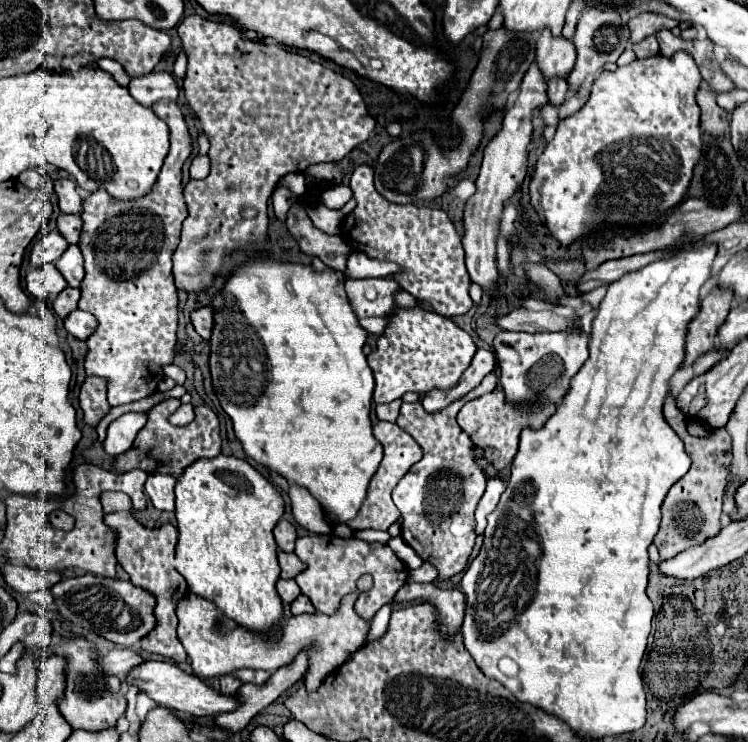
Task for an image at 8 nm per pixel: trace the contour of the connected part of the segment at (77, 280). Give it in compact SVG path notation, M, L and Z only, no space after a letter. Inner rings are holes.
M72 245L66 249L66 253L54 263L56 269L62 273L62 277L66 279L66 283L70 287L80 287L82 279L84 279L84 269L82 269L82 255L78 245Z

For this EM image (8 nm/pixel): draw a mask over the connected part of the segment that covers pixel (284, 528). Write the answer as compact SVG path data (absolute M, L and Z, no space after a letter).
M280 519L278 525L274 527L274 537L276 543L280 547L280 551L292 553L294 551L294 541L296 541L296 529L292 523L288 523L286 519Z

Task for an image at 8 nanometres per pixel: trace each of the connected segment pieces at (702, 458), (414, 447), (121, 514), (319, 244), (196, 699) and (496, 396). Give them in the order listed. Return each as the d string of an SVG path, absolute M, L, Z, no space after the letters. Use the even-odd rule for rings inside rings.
M670 395L664 403L664 417L668 425L678 433L686 445L686 453L692 459L690 471L676 483L664 503L662 503L662 523L654 537L654 545L660 551L662 559L672 559L678 553L700 545L704 539L714 537L720 531L720 513L722 513L722 495L728 485L728 467L730 467L730 435L726 427L714 429L708 437L694 437L688 433L690 419L676 407L674 397Z
M378 421L374 425L374 437L382 443L384 447L384 459L378 467L378 471L374 473L370 485L368 485L368 493L366 493L366 499L360 507L360 513L348 521L348 527L352 531L360 531L360 529L380 529L380 531L388 531L388 527L398 521L400 513L396 509L396 505L392 503L392 489L396 487L396 483L410 471L410 467L424 455L420 445L408 435L404 433L400 427L396 427L394 423L388 423L388 421Z
M114 511L104 517L104 523L112 527L118 533L116 543L116 559L122 565L122 569L130 575L130 581L138 587L144 587L146 591L152 591L156 595L156 619L158 625L148 637L142 639L142 649L154 655L162 655L174 661L186 661L186 651L176 635L178 619L176 619L176 601L178 597L184 597L188 593L186 579L176 571L174 567L174 547L178 541L178 531L174 525L164 523L160 527L148 529L140 525L130 511Z
M290 207L286 213L286 227L300 243L300 249L306 255L314 255L336 271L346 271L348 255L352 253L350 243L346 243L340 235L324 235L320 229L312 227L312 221L304 217L302 209Z
M146 661L146 663L142 663L140 667L136 667L128 673L126 683L132 683L138 689L142 689L162 707L168 707L174 711L184 711L184 713L190 713L196 717L230 713L230 711L238 709L238 705L240 705L238 695L224 695L218 689L206 685L200 677L190 675L190 673L178 669L174 663L168 663L168 661Z
M496 389L492 393L486 393L474 401L468 401L460 411L458 411L458 425L474 439L474 443L486 453L486 459L496 467L504 469L506 465L512 463L516 451L518 451L518 437L524 427L540 427L546 423L546 419L556 411L556 405L536 405L534 403L524 403L522 405L512 405L506 401L506 395L502 389Z

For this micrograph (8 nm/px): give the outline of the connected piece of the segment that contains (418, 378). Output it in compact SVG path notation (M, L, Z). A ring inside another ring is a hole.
M398 309L388 321L388 331L378 337L376 349L368 355L368 365L376 379L374 403L390 403L408 391L424 395L432 387L454 387L476 353L472 337L434 311Z

